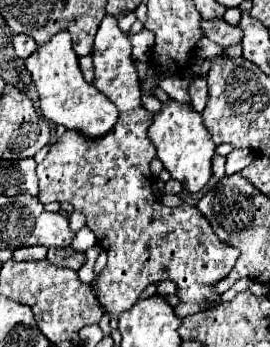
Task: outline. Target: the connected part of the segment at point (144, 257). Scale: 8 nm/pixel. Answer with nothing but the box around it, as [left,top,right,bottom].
[37,16,239,318]

